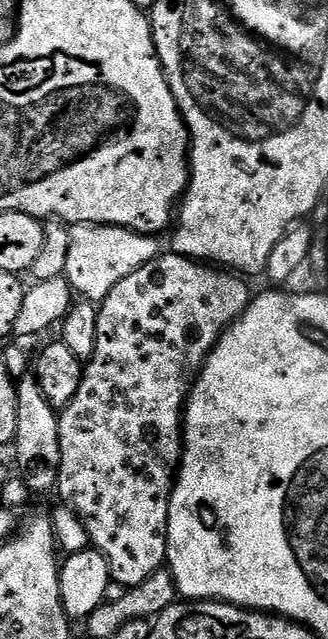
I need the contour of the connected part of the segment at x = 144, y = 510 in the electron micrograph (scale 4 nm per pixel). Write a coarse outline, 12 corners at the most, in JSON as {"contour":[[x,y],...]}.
{"contour":[[163,252],[98,303],[59,502],[164,569],[183,412],[252,300]]}

